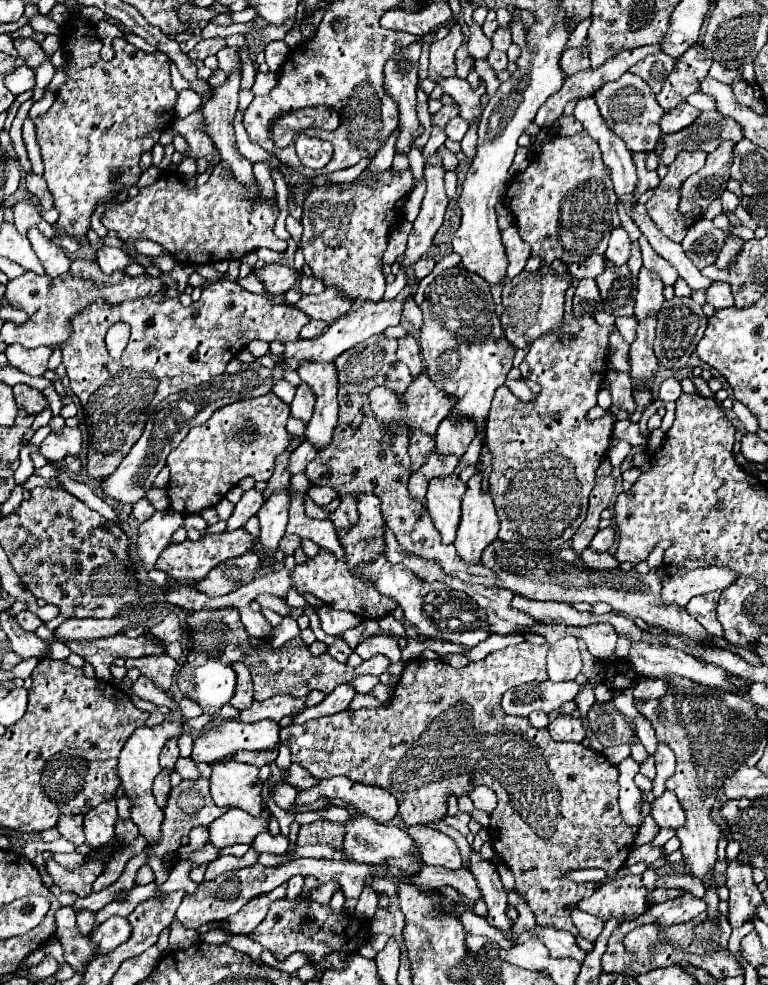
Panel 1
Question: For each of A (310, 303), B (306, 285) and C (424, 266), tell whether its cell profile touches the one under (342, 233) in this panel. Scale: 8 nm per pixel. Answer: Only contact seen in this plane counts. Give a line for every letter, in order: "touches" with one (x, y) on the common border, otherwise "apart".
A: touches (339, 293)
B: touches (320, 280)
C: apart

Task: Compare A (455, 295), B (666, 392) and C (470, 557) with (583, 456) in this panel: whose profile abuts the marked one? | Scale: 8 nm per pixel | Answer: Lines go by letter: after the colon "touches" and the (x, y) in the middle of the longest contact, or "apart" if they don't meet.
A: touches (491, 403)
B: apart
C: touches (495, 512)

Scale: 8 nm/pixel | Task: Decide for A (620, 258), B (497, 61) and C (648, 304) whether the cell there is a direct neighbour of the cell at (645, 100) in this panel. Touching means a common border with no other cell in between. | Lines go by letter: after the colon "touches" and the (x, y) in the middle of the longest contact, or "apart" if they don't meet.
A: apart
B: apart
C: apart

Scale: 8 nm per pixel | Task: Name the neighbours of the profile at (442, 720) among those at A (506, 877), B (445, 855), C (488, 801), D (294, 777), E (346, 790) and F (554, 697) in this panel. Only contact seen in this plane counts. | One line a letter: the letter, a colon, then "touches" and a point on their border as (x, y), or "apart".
A: touches (510, 871)
B: touches (419, 823)
C: touches (490, 789)
D: touches (307, 771)
E: touches (367, 784)
F: touches (513, 687)

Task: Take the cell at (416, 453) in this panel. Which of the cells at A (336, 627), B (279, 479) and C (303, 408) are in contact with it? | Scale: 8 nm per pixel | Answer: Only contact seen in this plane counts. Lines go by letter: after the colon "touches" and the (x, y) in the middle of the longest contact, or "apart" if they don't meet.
A: apart
B: apart
C: apart

